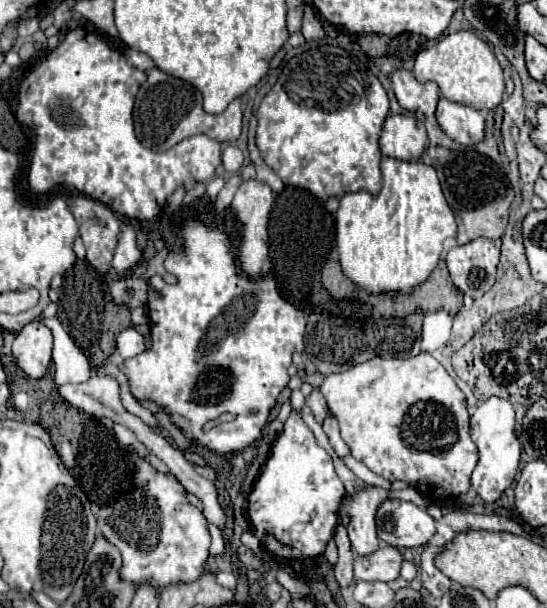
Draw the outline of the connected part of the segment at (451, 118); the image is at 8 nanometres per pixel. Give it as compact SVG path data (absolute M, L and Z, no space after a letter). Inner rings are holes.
M440 98L436 118L438 118L440 128L454 142L458 142L462 146L474 146L484 140L486 120L484 120L482 112L478 112L470 106Z

